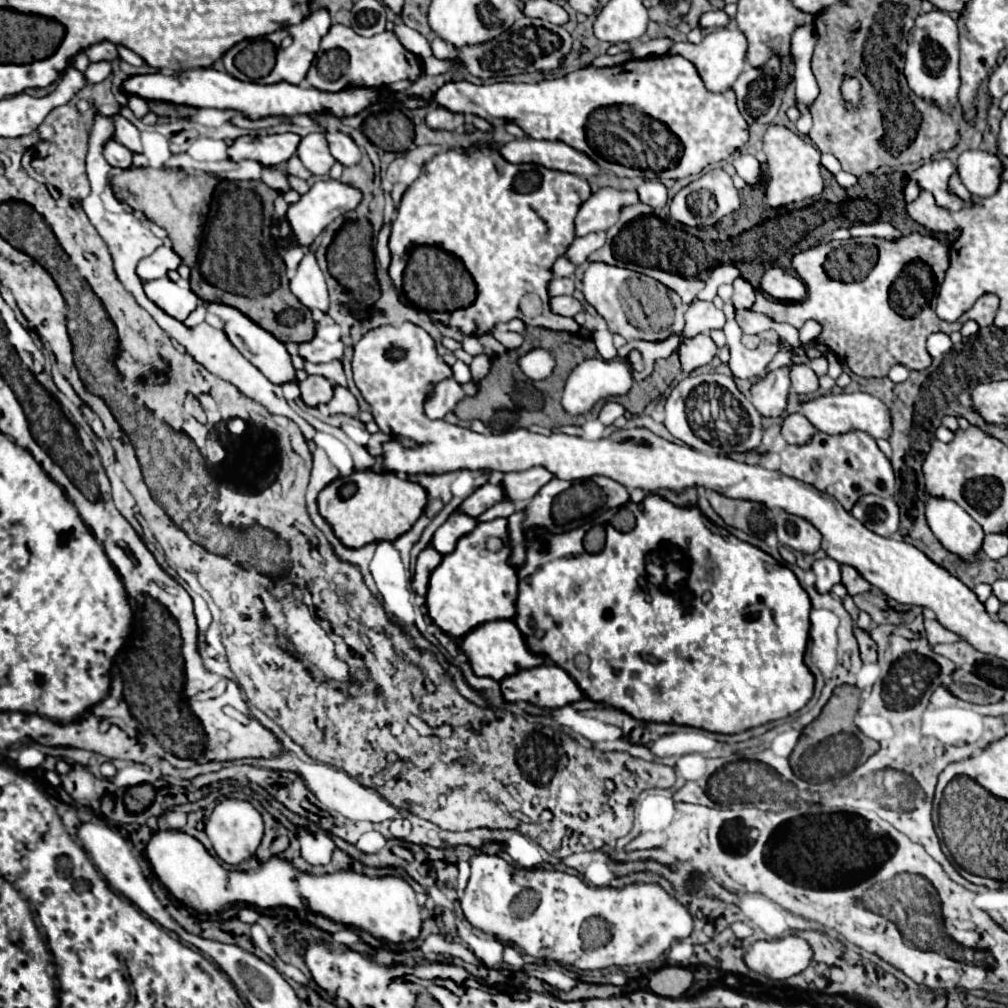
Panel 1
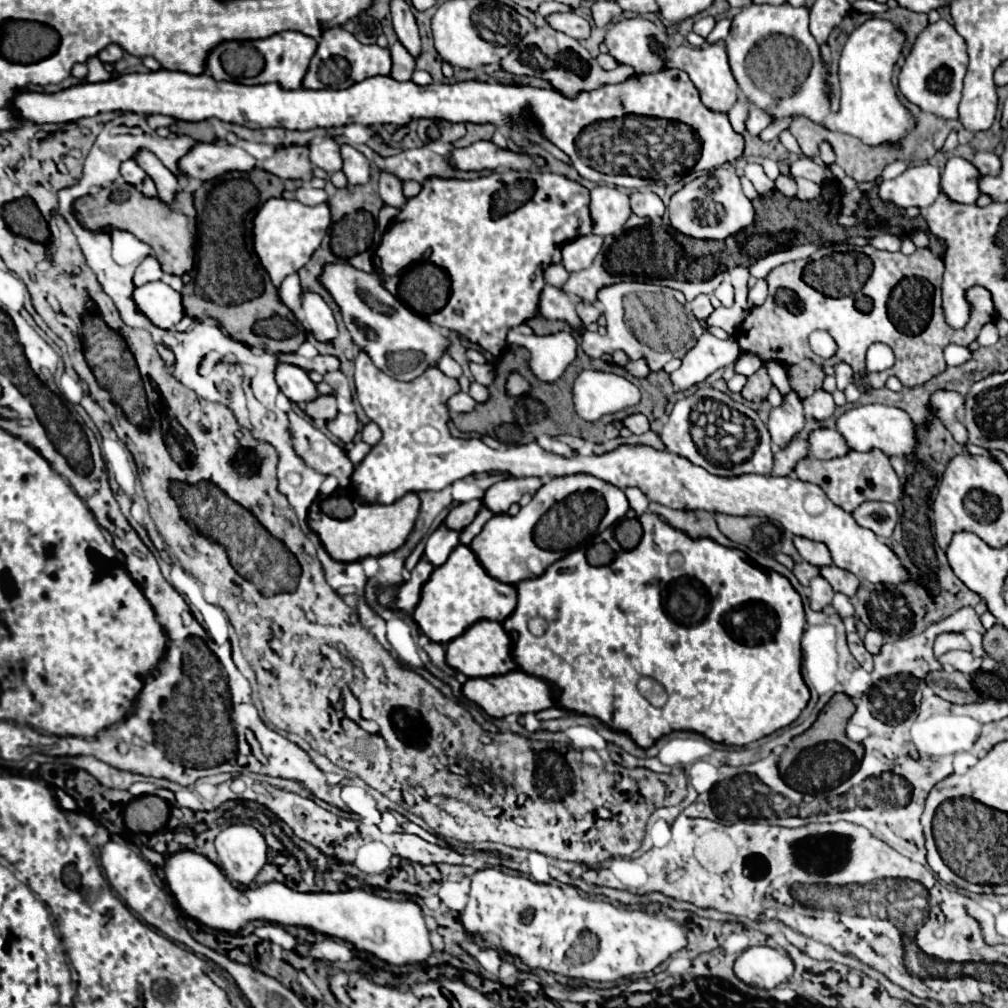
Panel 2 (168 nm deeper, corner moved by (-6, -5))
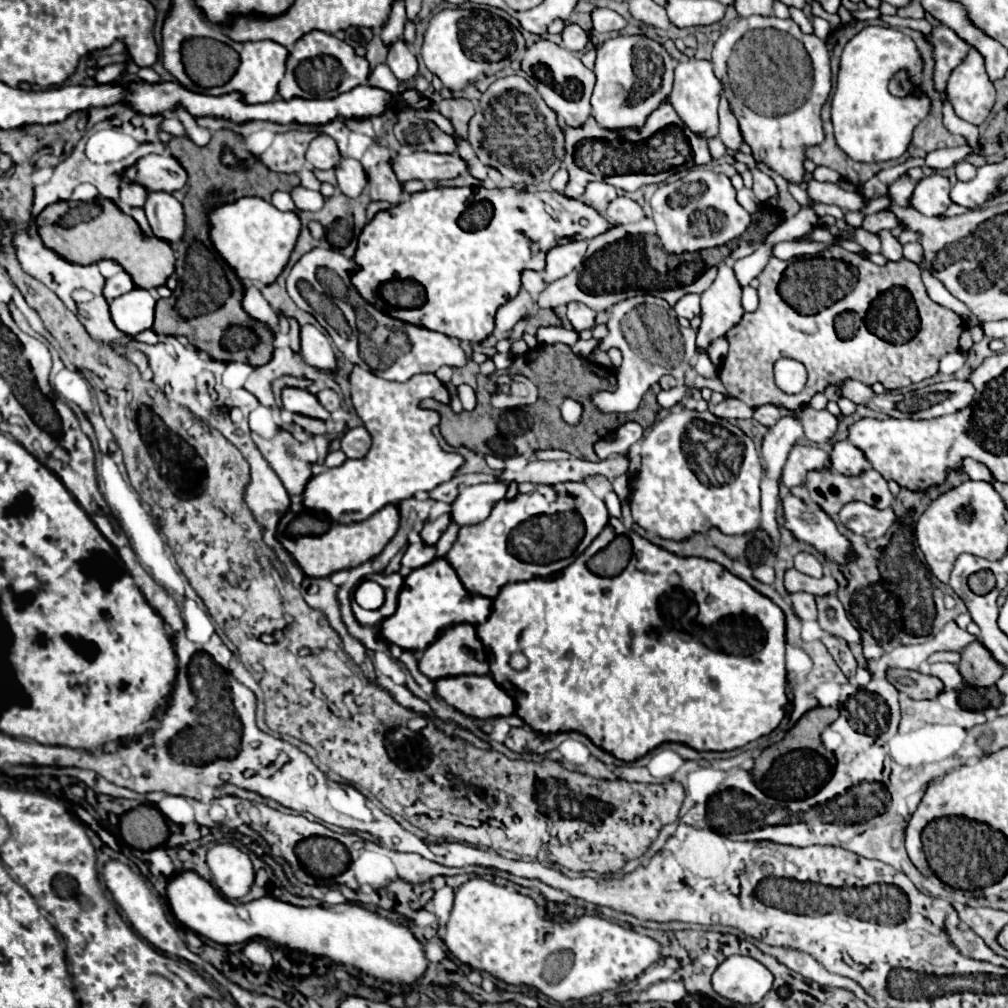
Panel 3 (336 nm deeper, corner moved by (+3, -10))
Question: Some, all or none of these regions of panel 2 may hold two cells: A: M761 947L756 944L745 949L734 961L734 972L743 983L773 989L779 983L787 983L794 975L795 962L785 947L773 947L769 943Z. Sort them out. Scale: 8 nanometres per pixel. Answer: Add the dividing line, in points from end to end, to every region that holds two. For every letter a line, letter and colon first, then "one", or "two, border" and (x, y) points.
A: one

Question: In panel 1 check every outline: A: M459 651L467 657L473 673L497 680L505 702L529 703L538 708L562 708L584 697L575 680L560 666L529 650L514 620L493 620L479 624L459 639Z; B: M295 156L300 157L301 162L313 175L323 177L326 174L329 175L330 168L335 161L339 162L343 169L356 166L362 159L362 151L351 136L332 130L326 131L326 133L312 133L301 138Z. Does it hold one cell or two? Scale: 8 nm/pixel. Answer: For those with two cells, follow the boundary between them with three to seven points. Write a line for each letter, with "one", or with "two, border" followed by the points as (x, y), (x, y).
A: two, border (545, 660), (542, 664), (520, 669), (498, 681)
B: two, border (325, 133), (330, 153), (335, 160)

